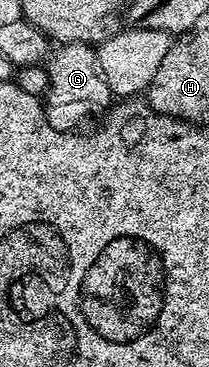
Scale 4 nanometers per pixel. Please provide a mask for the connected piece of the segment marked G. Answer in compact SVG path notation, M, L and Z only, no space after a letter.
M66 43L57 46L47 60L48 94L43 96L48 124L59 131L75 132L95 115L103 116L113 106L114 96L102 73L99 50L90 43Z

